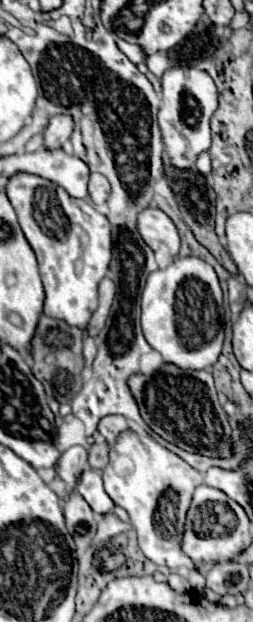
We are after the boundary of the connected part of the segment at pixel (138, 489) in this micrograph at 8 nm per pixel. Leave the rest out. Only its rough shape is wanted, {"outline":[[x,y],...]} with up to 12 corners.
{"outline":[[125,429],[103,469],[147,559],[195,567],[181,535],[199,471]]}

